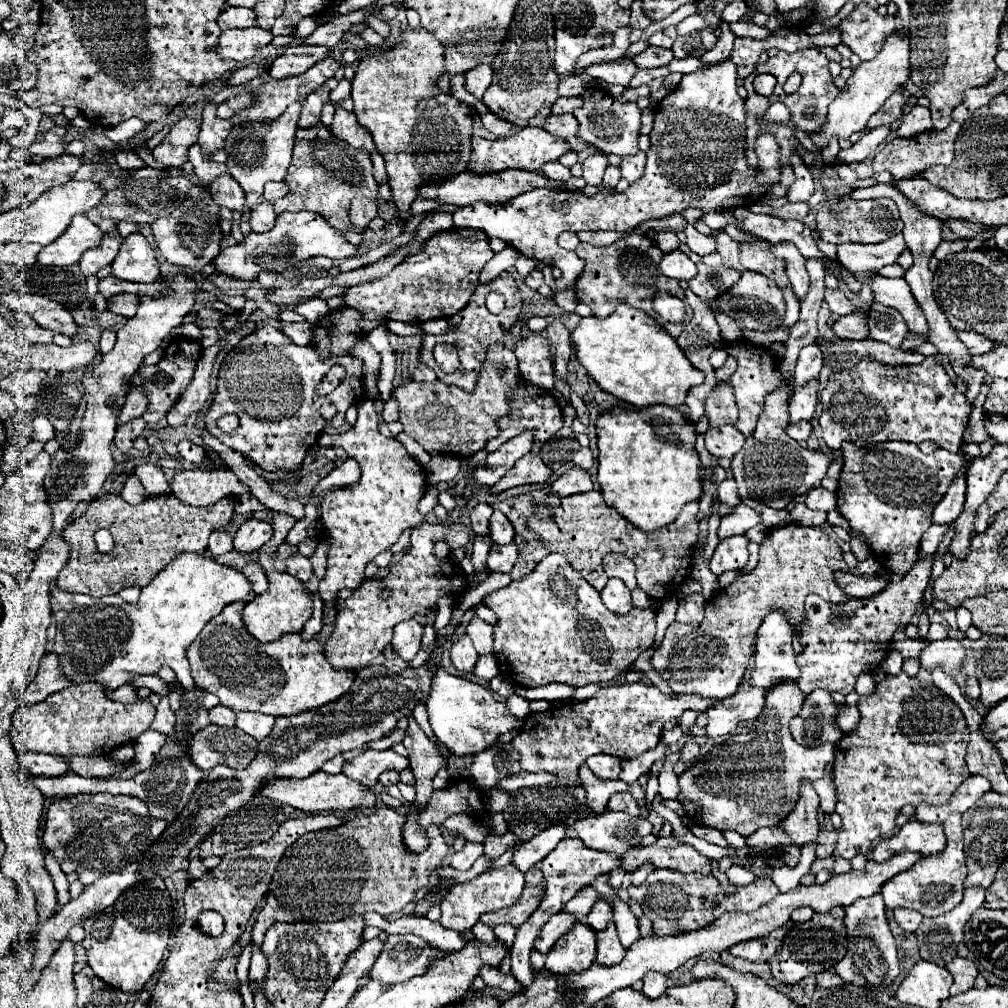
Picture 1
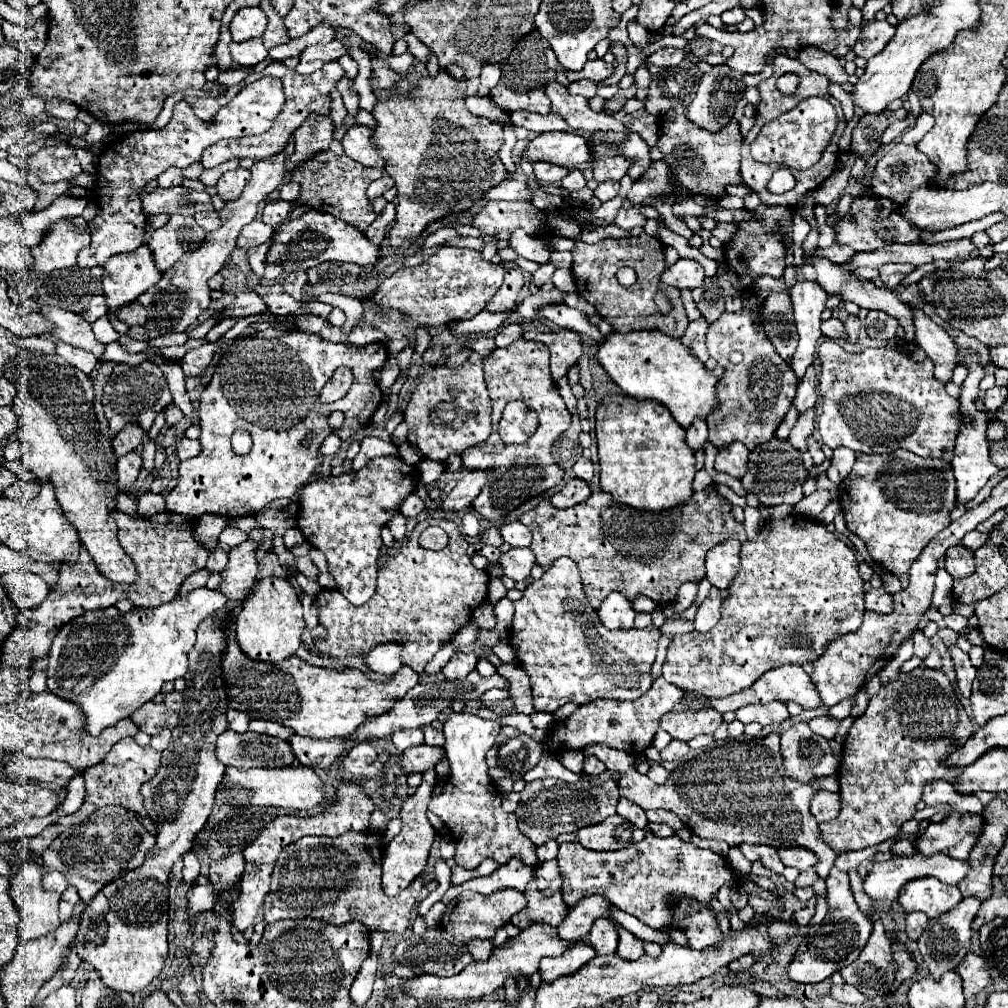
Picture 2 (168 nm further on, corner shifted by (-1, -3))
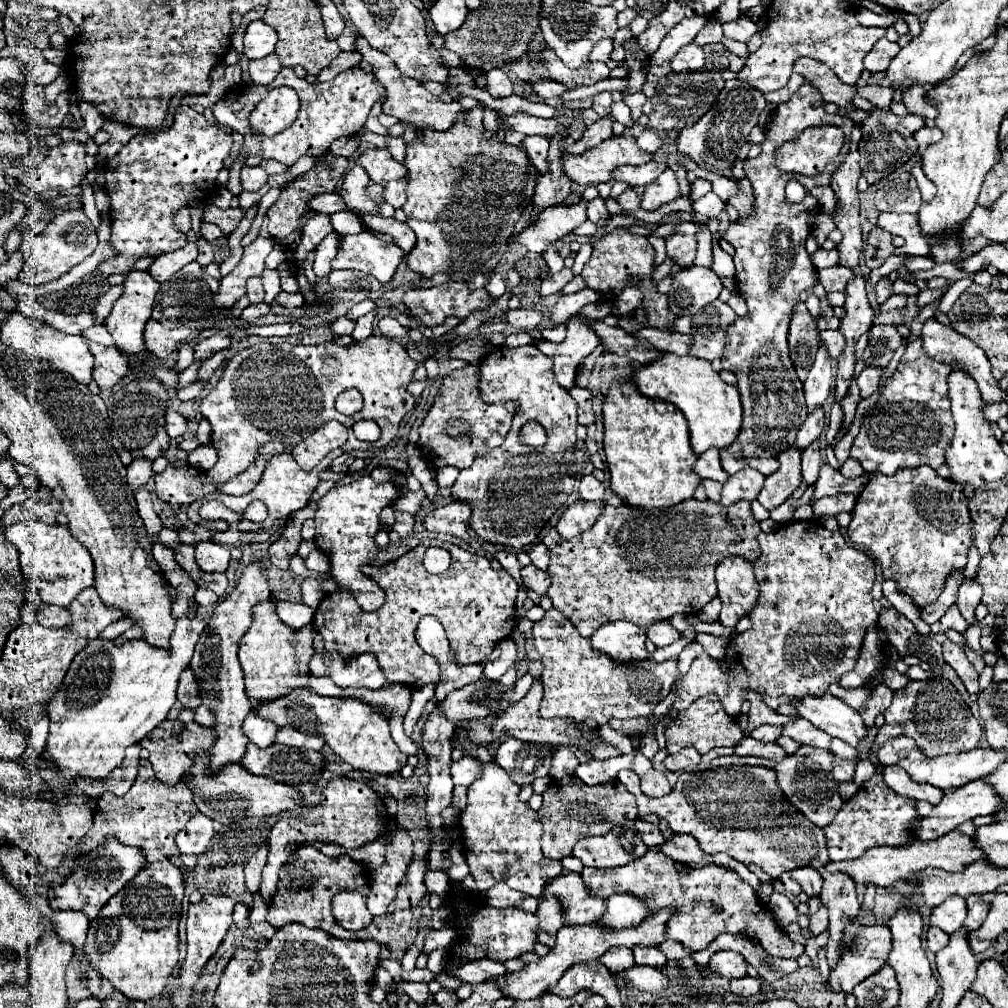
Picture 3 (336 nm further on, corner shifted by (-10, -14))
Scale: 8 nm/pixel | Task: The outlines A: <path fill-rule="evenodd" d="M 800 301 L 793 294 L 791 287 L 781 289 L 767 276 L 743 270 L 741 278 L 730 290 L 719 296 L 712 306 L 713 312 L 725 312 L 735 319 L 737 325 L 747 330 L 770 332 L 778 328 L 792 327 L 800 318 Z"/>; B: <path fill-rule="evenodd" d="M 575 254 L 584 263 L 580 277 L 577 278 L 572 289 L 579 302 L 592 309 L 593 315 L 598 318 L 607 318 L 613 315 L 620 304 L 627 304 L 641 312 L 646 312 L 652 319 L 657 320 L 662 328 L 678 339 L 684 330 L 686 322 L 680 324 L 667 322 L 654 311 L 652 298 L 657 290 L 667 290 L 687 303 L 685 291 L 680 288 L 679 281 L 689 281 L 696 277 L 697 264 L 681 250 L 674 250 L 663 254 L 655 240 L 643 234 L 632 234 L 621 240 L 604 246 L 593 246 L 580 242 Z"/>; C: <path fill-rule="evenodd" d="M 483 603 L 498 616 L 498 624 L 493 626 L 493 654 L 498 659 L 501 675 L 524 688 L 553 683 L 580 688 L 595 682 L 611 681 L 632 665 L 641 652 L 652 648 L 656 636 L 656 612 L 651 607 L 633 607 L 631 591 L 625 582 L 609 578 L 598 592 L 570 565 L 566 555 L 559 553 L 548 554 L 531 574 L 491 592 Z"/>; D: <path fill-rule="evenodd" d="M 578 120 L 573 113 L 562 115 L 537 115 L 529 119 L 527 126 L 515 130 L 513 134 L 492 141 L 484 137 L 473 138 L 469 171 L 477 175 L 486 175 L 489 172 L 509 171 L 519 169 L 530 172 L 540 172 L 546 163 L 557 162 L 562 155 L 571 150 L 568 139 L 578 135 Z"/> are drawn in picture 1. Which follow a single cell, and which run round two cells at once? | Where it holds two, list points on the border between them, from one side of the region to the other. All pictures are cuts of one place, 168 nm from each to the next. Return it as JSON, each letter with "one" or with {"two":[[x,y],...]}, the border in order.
{"A":{"two":[[783,289],[782,297],[785,304],[783,326]]},"B":{"two":[[665,254],[658,264],[658,269],[667,277],[675,278],[678,281]]},"C":{"two":[[600,592],[601,600],[614,613],[624,614],[633,607]]},"D":{"two":[[527,124],[542,127],[551,134],[565,139]]}}

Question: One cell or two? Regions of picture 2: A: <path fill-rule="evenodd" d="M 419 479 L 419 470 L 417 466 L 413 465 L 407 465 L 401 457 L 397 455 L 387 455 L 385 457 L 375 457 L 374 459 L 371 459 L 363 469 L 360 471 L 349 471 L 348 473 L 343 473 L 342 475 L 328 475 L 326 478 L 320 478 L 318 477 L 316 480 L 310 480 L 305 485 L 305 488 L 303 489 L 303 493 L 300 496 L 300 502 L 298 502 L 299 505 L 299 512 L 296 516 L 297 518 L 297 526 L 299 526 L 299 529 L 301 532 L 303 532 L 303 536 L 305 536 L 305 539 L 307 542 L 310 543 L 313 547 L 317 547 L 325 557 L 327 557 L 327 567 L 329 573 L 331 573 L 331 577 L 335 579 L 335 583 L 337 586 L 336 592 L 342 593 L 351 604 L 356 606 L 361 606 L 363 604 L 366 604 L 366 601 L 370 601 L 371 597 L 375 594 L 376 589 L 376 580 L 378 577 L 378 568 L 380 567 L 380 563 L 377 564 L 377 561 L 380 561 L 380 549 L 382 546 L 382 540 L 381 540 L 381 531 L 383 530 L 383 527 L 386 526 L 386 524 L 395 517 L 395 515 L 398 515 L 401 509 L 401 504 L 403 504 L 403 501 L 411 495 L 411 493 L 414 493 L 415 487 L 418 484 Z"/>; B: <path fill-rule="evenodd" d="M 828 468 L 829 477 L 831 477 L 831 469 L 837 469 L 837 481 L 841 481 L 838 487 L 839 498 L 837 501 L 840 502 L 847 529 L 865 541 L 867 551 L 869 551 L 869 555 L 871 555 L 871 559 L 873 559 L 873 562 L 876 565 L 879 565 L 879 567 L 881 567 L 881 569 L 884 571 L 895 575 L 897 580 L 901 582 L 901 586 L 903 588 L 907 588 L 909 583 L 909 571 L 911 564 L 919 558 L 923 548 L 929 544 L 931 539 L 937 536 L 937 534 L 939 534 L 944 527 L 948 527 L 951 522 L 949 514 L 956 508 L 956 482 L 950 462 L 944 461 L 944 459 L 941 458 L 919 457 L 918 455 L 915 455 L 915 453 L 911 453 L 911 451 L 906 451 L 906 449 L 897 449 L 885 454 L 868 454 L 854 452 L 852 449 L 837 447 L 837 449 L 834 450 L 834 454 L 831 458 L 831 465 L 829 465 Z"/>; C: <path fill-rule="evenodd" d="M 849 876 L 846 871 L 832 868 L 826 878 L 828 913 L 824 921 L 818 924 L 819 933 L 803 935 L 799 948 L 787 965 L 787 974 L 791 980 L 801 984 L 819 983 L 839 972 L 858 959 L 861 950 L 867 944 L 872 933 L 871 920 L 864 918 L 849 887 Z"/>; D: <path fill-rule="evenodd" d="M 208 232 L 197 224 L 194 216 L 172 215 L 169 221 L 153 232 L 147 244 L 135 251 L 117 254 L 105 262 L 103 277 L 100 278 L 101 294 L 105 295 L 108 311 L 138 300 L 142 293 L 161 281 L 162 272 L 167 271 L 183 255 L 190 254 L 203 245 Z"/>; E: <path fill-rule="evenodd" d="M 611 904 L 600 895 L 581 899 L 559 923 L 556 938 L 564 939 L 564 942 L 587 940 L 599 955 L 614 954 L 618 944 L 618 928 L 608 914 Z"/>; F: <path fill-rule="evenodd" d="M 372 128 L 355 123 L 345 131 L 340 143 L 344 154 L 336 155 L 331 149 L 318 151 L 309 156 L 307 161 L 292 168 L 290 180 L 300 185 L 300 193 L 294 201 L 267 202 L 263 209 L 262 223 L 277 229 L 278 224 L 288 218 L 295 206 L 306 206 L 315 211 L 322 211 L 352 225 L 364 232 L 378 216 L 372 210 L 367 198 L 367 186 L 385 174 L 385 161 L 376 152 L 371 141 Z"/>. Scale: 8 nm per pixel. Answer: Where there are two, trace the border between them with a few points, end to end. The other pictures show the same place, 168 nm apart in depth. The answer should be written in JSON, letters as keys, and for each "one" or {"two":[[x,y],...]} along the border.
{"A":"one","B":{"two":[[856,452],[851,469],[842,481]]},"C":"one","D":{"two":[[147,244],[152,253],[154,263],[161,272]]},"E":{"two":[[609,918],[599,916],[591,924],[586,936],[587,939]]},"F":{"two":[[344,154],[346,153],[354,160],[366,166],[383,169]]}}

